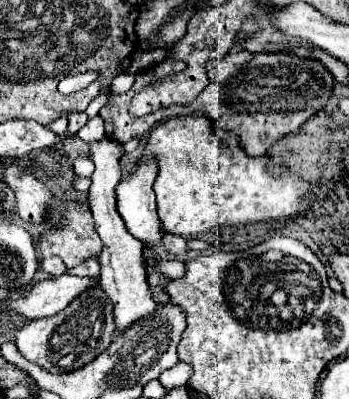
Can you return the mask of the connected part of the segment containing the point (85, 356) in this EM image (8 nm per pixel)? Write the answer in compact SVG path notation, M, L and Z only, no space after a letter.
M96 286L96 290L88 290L88 294L82 294L80 298L76 298L76 302L72 302L72 306L66 306L60 314L56 314L52 318L28 322L24 328L20 328L16 332L16 346L18 346L18 352L28 362L34 362L38 366L50 366L52 374L66 374L66 372L86 366L98 354L102 354L110 346L114 330L116 330L116 326L114 326L114 318L112 318L112 304L108 302L108 298L104 298L104 290L100 286Z

